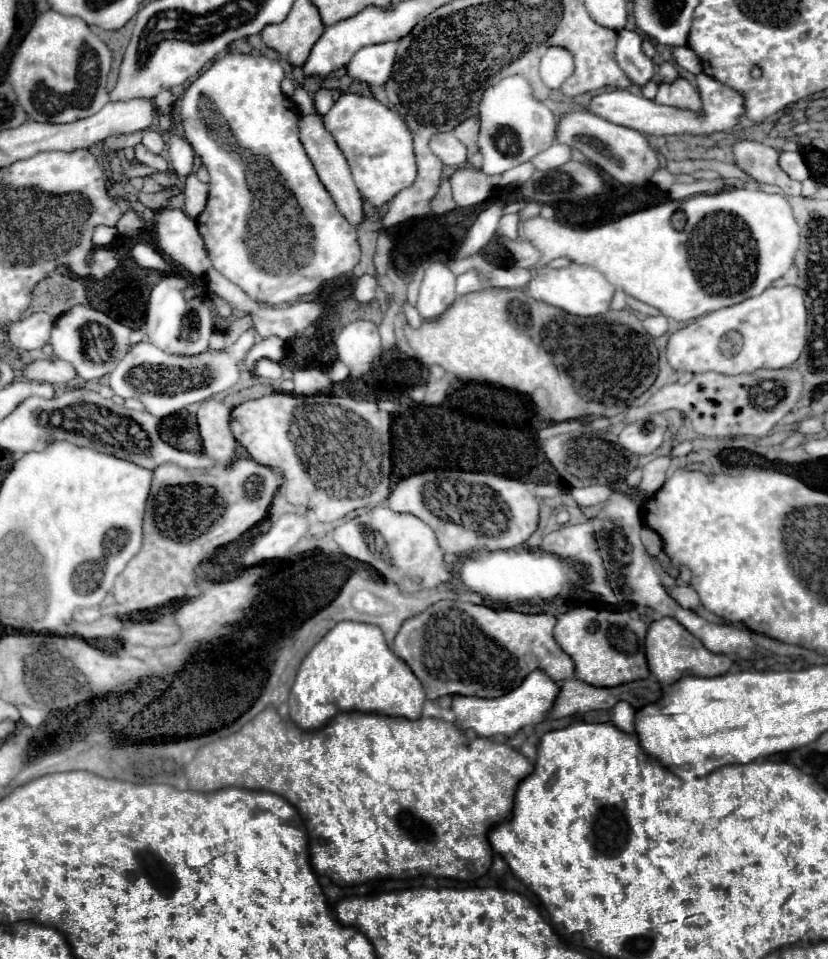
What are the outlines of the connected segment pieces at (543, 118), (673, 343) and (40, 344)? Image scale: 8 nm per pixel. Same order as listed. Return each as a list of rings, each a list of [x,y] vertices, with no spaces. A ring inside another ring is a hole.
[[[508,76],[484,92],[480,102],[480,154],[484,156],[482,172],[496,176],[518,164],[532,160],[556,142],[556,118],[538,100],[534,100],[528,82],[522,76]]]
[[[784,286],[784,288],[768,288],[764,294],[748,298],[740,304],[728,306],[728,308],[720,308],[716,312],[706,314],[704,318],[698,318],[696,322],[688,324],[686,328],[674,332],[668,340],[668,348],[666,348],[666,356],[668,356],[668,364],[678,370],[678,372],[720,372],[720,374],[728,374],[728,376],[736,376],[736,374],[744,374],[744,372],[756,372],[760,368],[768,368],[768,370],[778,370],[778,368],[788,368],[792,366],[798,356],[802,354],[804,346],[806,346],[806,306],[804,306],[804,290],[798,286]],[[726,332],[740,332],[742,334],[742,350],[736,354],[736,358],[726,358],[720,354],[718,344],[722,340],[722,336]]]
[[[36,312],[28,318],[20,318],[18,322],[10,324],[8,328],[4,328],[4,332],[18,350],[34,350],[44,348],[48,344],[52,324],[54,320],[50,314]]]

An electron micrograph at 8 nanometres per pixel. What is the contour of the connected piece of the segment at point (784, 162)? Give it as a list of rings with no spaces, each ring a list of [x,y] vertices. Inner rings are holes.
[[[782,152],[780,154],[780,166],[782,170],[792,178],[792,180],[806,180],[810,178],[810,172],[802,160],[802,154],[800,152]]]

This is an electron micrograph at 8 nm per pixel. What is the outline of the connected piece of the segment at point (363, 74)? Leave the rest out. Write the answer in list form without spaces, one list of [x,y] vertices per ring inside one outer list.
[[[398,40],[374,44],[374,46],[364,46],[348,62],[348,66],[346,66],[348,76],[352,80],[366,82],[370,86],[386,84],[386,80],[392,72],[392,66],[394,66],[396,48],[398,48]]]

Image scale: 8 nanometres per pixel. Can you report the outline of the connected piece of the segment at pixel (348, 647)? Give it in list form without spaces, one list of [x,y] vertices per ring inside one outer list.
[[[338,622],[304,658],[290,692],[290,718],[302,730],[318,730],[340,712],[384,714],[418,720],[426,702],[424,688],[412,670],[388,648],[374,624]]]

